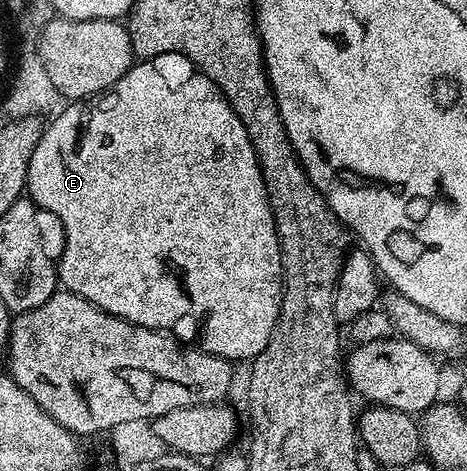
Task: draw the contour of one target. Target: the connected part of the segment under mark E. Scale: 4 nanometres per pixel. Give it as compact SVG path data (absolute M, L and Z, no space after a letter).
M165 52L161 56L136 61L117 84L95 94L92 98L80 98L64 105L59 114L46 123L37 148L33 148L33 160L29 160L26 193L40 211L52 214L63 229L63 255L58 255L59 286L71 294L100 306L106 314L112 314L144 326L150 330L170 331L170 326L188 318L199 325L197 345L213 356L226 358L232 364L254 360L269 344L269 336L277 324L277 316L283 299L283 265L281 248L275 227L275 217L269 208L265 180L253 144L245 132L245 124L233 112L229 100L183 54Z

